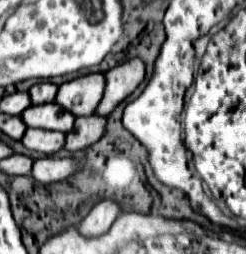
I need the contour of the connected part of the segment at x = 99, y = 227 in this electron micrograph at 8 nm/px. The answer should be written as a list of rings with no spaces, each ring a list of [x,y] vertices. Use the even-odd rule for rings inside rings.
[[[103,199],[89,211],[89,215],[77,227],[83,235],[97,237],[97,235],[103,235],[113,225],[119,213],[121,213],[119,203],[115,203],[113,199]]]

